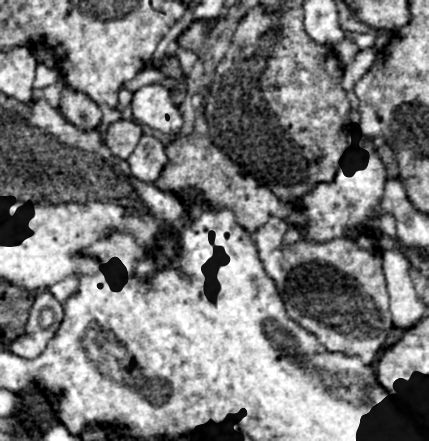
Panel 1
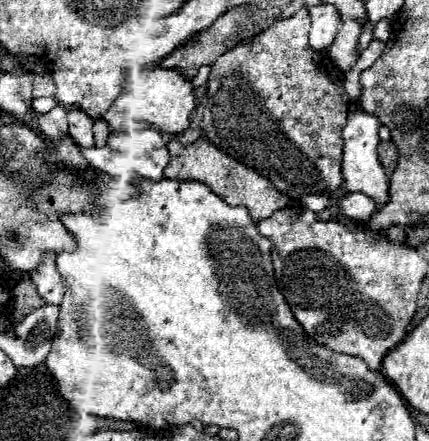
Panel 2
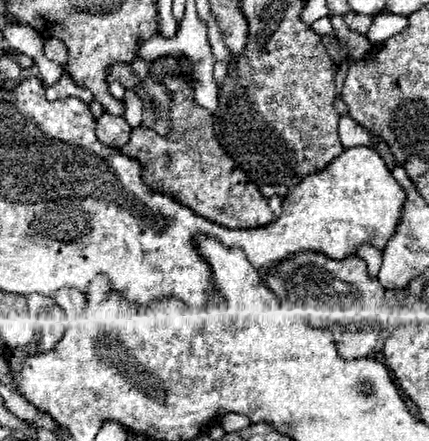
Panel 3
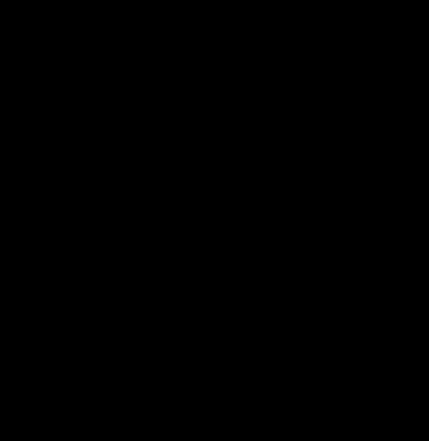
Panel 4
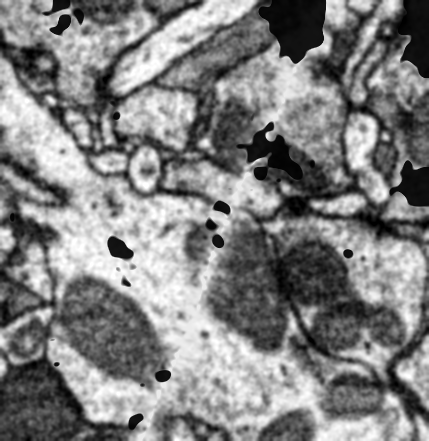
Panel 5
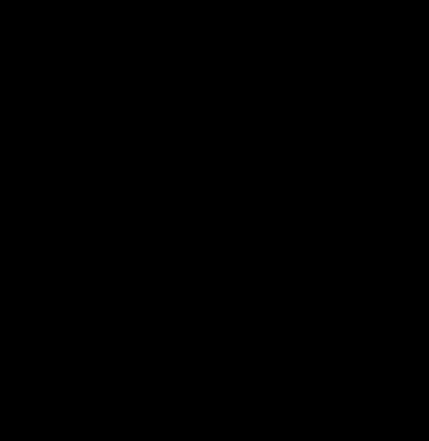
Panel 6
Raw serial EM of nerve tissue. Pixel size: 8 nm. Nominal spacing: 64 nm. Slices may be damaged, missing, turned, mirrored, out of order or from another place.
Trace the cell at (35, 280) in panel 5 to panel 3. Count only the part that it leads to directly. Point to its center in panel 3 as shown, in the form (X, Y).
(72, 302)

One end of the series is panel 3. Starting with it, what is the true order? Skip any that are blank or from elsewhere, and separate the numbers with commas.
3, 1, 2, 5

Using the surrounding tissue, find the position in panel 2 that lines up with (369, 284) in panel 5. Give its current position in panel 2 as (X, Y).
(368, 286)

